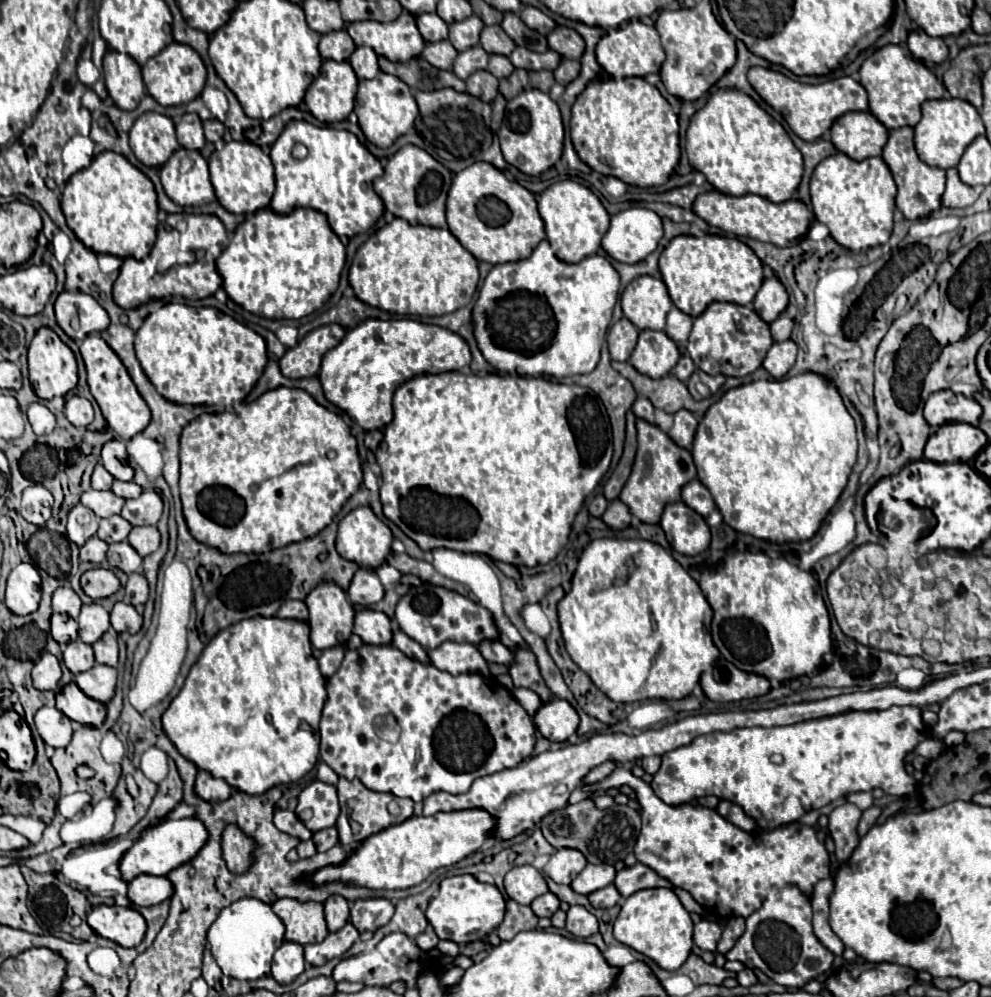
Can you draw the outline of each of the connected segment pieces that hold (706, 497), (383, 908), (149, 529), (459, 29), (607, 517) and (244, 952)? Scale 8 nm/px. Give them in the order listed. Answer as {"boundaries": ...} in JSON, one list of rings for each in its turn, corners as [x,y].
{"boundaries":[[[[690,480],[690,484],[682,488],[682,502],[688,508],[694,508],[694,512],[698,512],[702,518],[706,518],[716,508],[708,488],[700,480]]],[[[386,898],[356,900],[354,904],[350,904],[350,922],[360,934],[382,928],[382,924],[388,924],[392,914],[394,904]]],[[[138,526],[138,528],[132,528],[130,534],[128,534],[128,544],[140,556],[148,556],[150,552],[158,550],[160,532],[158,532],[156,526]]],[[[470,16],[470,20],[462,20],[462,24],[450,24],[450,42],[458,52],[464,52],[466,48],[478,44],[482,28],[484,24],[478,16]]],[[[614,500],[614,502],[608,506],[608,510],[604,512],[602,520],[604,520],[604,524],[606,524],[608,528],[624,530],[624,528],[628,528],[628,526],[630,526],[632,516],[630,516],[628,508],[626,508],[620,500]]],[[[242,898],[218,914],[208,930],[208,942],[214,960],[226,976],[236,980],[258,980],[270,974],[272,956],[284,942],[284,924],[268,904],[254,898]]]]}

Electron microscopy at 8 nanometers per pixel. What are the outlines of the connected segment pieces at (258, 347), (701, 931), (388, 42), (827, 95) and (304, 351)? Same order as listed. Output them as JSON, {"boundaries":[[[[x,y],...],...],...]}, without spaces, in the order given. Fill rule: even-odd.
{"boundaries":[[[[166,304],[160,310],[152,312],[142,328],[136,332],[134,340],[136,358],[154,384],[158,394],[174,404],[192,404],[192,406],[230,406],[234,402],[242,402],[250,390],[256,386],[258,378],[262,376],[268,352],[266,342],[254,330],[238,324],[234,318],[222,314],[216,308],[190,308],[184,304]]],[[[702,920],[702,922],[694,924],[694,944],[702,950],[716,952],[716,944],[718,944],[720,936],[722,936],[722,928],[716,922]]],[[[402,12],[398,20],[388,24],[374,20],[350,22],[346,32],[356,46],[368,46],[390,62],[408,62],[410,58],[420,56],[426,46],[416,28],[416,18],[410,16],[410,12]]],[[[750,68],[748,72],[750,86],[760,94],[760,98],[772,106],[776,112],[784,116],[788,126],[796,136],[806,142],[814,142],[822,138],[830,126],[846,112],[866,112],[868,110],[868,96],[862,84],[852,78],[836,78],[822,84],[802,84],[786,78],[780,72],[772,72],[766,68]]],[[[328,324],[312,330],[294,348],[288,348],[286,354],[278,360],[280,372],[294,380],[316,376],[322,356],[334,348],[344,338],[344,334],[346,330],[340,324]]]]}

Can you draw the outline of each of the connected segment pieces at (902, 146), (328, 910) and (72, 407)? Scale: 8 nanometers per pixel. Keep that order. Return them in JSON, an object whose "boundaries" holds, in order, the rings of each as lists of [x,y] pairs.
{"boundaries":[[[[908,126],[890,132],[890,138],[882,152],[882,160],[888,164],[894,176],[894,182],[898,186],[896,208],[904,214],[906,220],[920,220],[940,208],[940,200],[944,194],[944,184],[946,184],[946,172],[942,168],[932,168],[918,158],[912,136],[914,136],[914,130]]],[[[330,896],[324,902],[324,914],[330,932],[338,932],[348,922],[348,902],[342,896]]],[[[70,396],[66,400],[66,408],[64,414],[68,416],[68,422],[74,426],[88,426],[92,422],[92,406],[86,398],[80,396]]]]}

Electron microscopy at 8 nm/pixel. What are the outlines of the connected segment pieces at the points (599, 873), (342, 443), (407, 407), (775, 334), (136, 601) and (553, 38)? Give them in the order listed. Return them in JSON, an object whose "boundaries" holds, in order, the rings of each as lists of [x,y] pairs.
{"boundaries":[[[[588,864],[588,866],[572,880],[570,888],[572,888],[574,892],[578,892],[578,894],[588,896],[590,892],[596,892],[596,890],[612,884],[614,876],[616,876],[616,870],[614,870],[614,866],[610,866],[610,864],[596,864],[596,866],[594,866],[594,864]]],[[[298,388],[270,390],[242,412],[202,414],[180,436],[180,498],[186,526],[194,540],[222,554],[262,554],[316,536],[334,520],[360,482],[362,466],[350,426]]],[[[444,372],[444,374],[422,374],[408,382],[404,382],[394,394],[394,420],[384,430],[382,446],[376,450],[376,460],[382,464],[382,510],[388,520],[392,520],[408,538],[412,538],[422,550],[448,548],[458,552],[474,552],[486,554],[492,560],[500,560],[514,566],[538,566],[548,564],[568,542],[570,526],[582,508],[588,494],[592,494],[608,472],[613,456],[612,438],[608,416],[602,400],[588,388],[578,384],[556,384],[544,378],[522,378],[512,374],[460,374],[460,372]]],[[[786,314],[778,316],[778,320],[774,320],[774,322],[770,324],[772,340],[774,340],[774,342],[784,342],[784,340],[788,340],[788,338],[790,338],[790,332],[792,332],[792,326],[794,326],[794,322],[792,322]]],[[[130,574],[124,590],[126,590],[124,602],[128,602],[128,604],[136,606],[138,610],[142,610],[144,602],[148,600],[148,582],[146,582],[146,578],[142,574]]],[[[558,26],[558,28],[554,28],[554,32],[548,34],[548,46],[550,46],[550,50],[554,50],[570,60],[578,60],[584,52],[582,36],[566,26]]]]}

